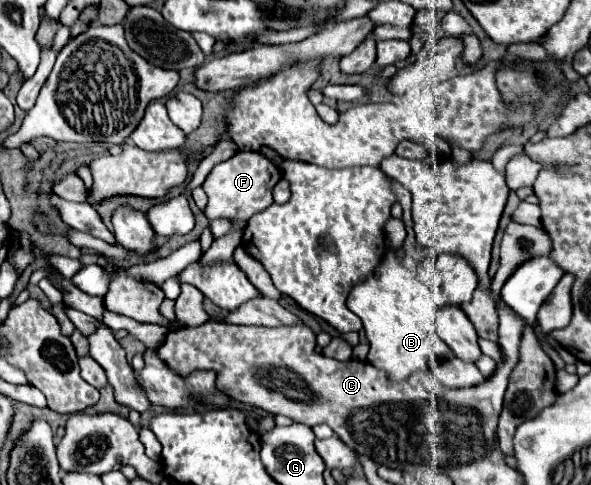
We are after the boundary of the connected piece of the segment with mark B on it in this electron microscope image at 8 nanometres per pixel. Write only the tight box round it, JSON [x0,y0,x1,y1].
[348,250,450,380]

